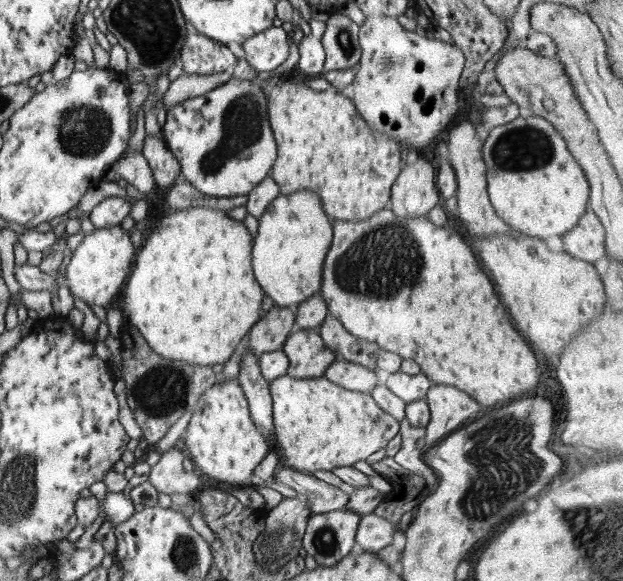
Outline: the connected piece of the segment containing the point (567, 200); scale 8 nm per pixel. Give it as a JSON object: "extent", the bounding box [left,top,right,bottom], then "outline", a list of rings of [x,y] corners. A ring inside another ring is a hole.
{"extent":[482,115,590,236],"outline":[[[532,115],[517,117],[504,125],[491,129],[482,146],[483,160],[487,167],[488,195],[497,213],[515,232],[527,236],[561,236],[573,230],[586,213],[590,197],[590,184],[583,169],[567,148],[565,139],[544,118]]]}

